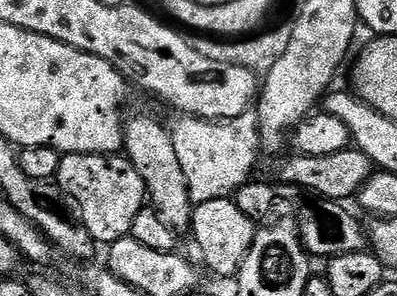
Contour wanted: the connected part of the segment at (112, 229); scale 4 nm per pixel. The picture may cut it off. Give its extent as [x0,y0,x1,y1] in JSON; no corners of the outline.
[54,153,147,247]

